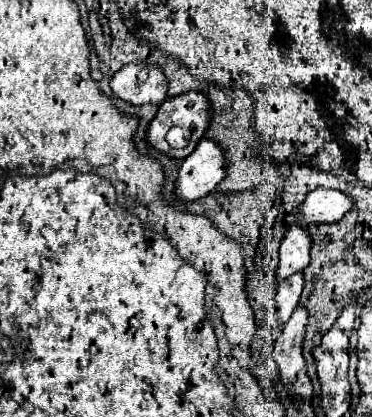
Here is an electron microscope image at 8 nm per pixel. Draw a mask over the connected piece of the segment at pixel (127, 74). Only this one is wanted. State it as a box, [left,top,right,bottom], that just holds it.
[110,63,168,103]

